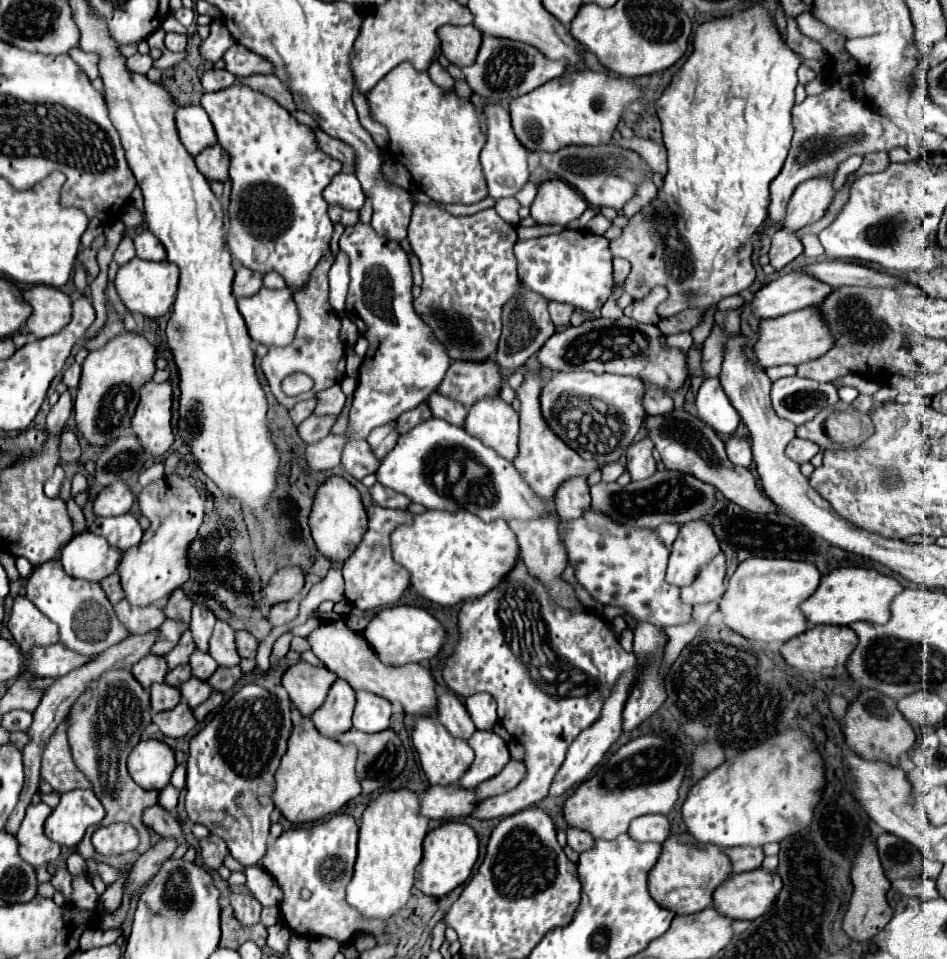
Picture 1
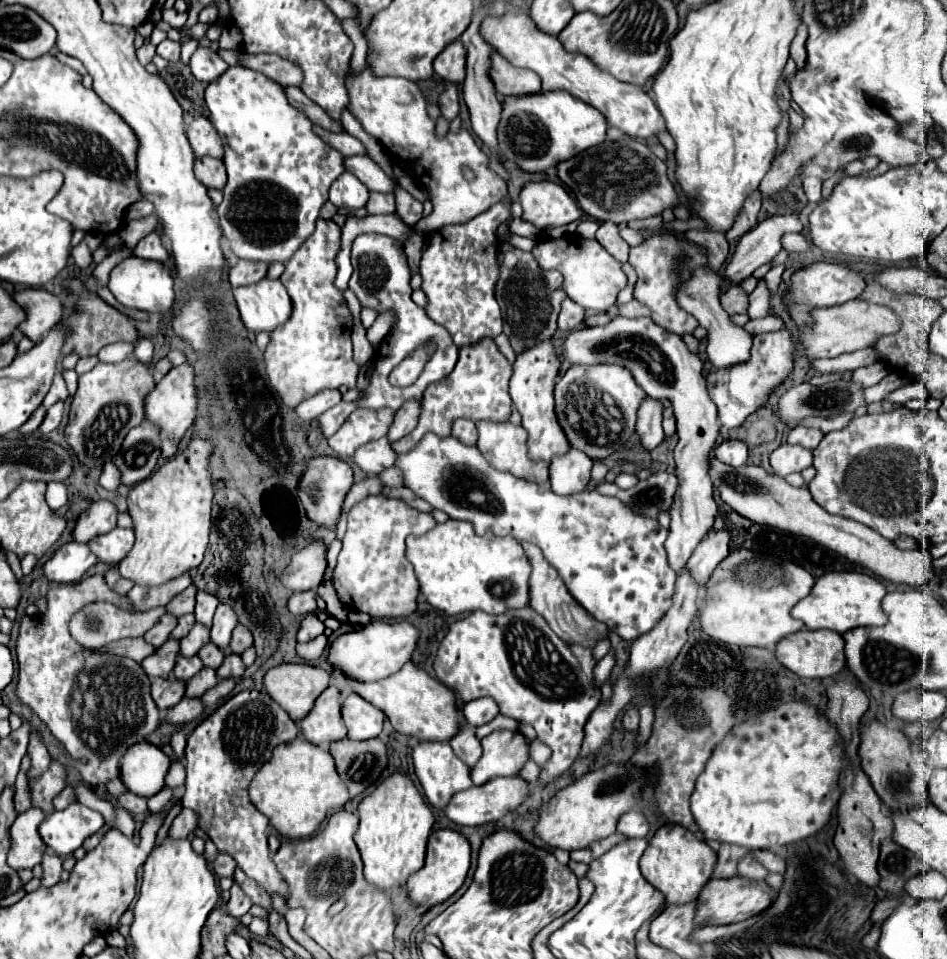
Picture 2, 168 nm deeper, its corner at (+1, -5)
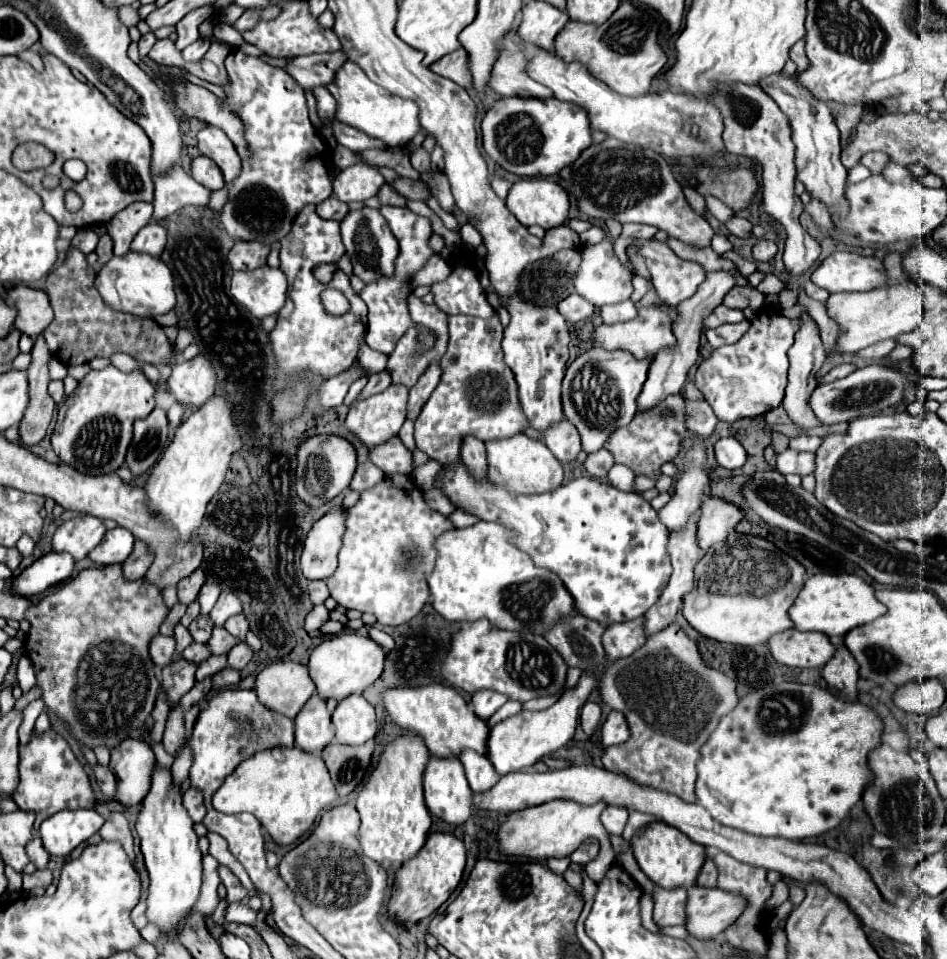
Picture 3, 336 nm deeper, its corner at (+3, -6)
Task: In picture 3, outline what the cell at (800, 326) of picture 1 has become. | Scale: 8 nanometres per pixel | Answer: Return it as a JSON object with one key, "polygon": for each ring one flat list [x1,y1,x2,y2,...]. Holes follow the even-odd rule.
{"polygon":[[915,281,895,287,881,287,865,293,835,293,825,303,827,315,839,325,839,335,833,345,833,353,857,353,877,341,893,339,899,333,913,331,923,317,921,289]]}

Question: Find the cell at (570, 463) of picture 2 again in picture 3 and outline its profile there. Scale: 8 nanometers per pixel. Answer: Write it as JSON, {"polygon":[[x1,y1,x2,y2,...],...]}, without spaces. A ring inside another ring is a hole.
{"polygon":[[565,419,559,427,551,427,551,431,547,431,547,435,543,437,543,443,563,465,575,461,581,451,579,433,575,431,575,427,571,427,571,423,565,423]]}

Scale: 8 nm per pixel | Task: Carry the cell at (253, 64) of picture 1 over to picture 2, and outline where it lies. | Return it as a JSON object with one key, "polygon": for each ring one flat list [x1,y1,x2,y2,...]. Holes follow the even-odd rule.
{"polygon":[[241,54,239,60,243,66,263,72,275,82,281,82,283,86,301,86,303,74,299,66,293,66,291,62,285,62,277,54]]}

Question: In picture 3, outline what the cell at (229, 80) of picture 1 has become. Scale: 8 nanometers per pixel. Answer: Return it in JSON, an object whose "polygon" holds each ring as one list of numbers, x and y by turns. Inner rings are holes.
{"polygon":[[197,39,197,41,191,43,189,47,185,47,185,49,181,51,181,55,183,55,185,61,199,61,199,59,207,53,209,45,211,45,209,39]]}

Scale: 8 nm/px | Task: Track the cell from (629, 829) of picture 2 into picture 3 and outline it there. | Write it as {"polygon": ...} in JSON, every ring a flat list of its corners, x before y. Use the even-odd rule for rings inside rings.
{"polygon":[[609,805,609,807,603,811,601,823,603,823,603,827,607,829,609,835,623,835,623,829,625,829,625,825,627,825,627,819,629,819,629,813,627,813,625,807]]}

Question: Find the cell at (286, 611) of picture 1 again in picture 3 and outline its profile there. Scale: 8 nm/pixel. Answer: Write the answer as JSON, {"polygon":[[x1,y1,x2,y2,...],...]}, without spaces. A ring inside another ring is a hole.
{"polygon":[[311,581,307,591,309,591,309,601,311,601,313,605,321,605,321,603,329,597,329,591,327,591,325,581]]}

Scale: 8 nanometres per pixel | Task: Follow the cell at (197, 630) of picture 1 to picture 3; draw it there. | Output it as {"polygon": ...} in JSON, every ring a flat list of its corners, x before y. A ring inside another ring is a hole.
{"polygon":[[203,585,201,587,201,591,199,591,199,597,197,597,197,601,199,601,199,605,201,605,201,615,209,615,209,611,211,611,211,607,215,605,215,601,219,599,219,587,217,585]]}

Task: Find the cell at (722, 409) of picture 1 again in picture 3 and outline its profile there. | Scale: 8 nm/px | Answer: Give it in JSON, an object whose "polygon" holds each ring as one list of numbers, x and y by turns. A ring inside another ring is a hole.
{"polygon":[[761,309,751,329,737,343,715,349,713,355,699,365,695,387,713,407,719,421,735,423,745,417,763,415,781,405,789,371,787,351,793,345,795,327,799,327,797,319,785,319,773,309]]}

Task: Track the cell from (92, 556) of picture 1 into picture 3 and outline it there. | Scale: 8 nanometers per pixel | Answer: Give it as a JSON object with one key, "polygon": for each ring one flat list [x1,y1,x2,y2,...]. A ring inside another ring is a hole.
{"polygon":[[49,551,41,559,37,559,31,567,27,567,19,577,11,579,11,591,23,597,31,597,47,591,73,575,75,559,69,553]]}

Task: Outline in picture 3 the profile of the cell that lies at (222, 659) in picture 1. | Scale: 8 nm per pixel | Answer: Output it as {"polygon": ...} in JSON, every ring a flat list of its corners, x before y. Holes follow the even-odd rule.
{"polygon":[[223,591,223,593,221,593,221,597,217,599,215,607,211,609,209,617,211,617,211,621,213,621,213,625,215,625,215,627,223,627,223,625,225,625,225,621,227,621,229,617,237,615,239,611,241,611,241,603,239,603,239,599,237,599,233,593]]}

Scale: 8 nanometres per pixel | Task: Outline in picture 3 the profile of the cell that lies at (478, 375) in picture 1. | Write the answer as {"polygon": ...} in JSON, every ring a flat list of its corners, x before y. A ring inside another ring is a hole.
{"polygon":[[455,315,449,317,449,349,447,355,443,355,443,375,429,397,427,405,423,407,421,415,415,421,415,443,417,449,421,449,431,459,447,465,451,459,459,459,459,443,465,435,475,435,481,441,487,439,503,439,521,433,527,427,527,419,523,419,523,413,519,411,519,399,517,399,517,387,511,369,503,361,503,327,499,323,499,317,493,315,491,319,471,319,467,315]]}

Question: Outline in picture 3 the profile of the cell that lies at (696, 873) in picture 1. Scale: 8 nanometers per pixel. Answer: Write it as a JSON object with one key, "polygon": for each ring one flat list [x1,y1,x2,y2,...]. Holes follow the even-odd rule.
{"polygon":[[663,821,649,823,647,827,639,829,633,839,633,855,641,867,641,871,659,887,663,889,677,889,677,887,693,887,697,885,699,871,705,863,705,847,691,841,683,835,677,827,671,827]]}

